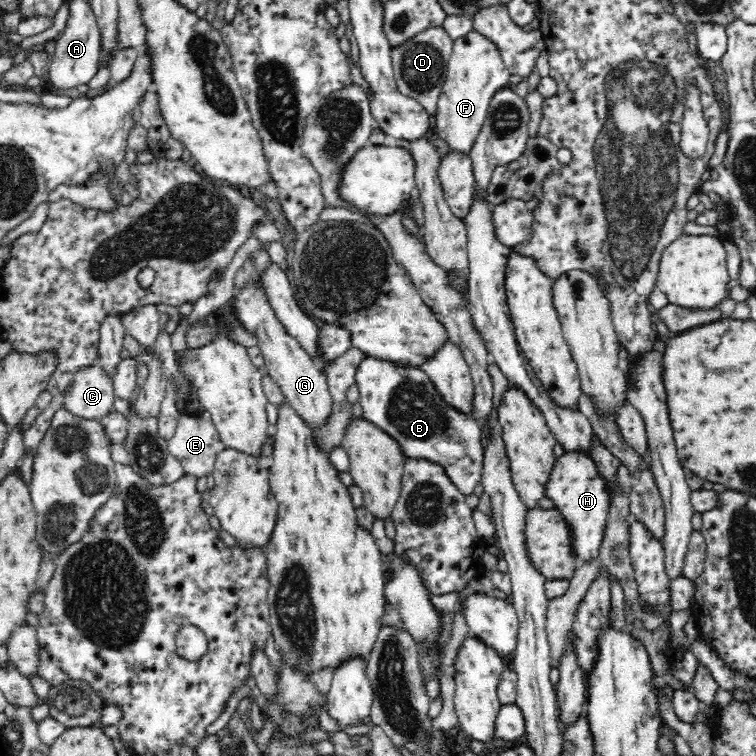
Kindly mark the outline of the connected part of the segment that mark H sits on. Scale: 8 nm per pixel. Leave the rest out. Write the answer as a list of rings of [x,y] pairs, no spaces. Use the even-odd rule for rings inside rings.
[[[583,450],[565,451],[556,460],[550,474],[546,484],[546,496],[564,513],[568,525],[572,527],[574,549],[578,553],[578,559],[585,561],[594,558],[599,544],[603,541],[612,497],[608,489],[608,479],[602,475],[591,454]]]

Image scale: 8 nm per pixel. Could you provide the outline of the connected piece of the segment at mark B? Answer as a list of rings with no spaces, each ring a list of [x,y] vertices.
[[[368,357],[358,369],[355,380],[360,390],[362,418],[394,437],[407,458],[428,458],[442,464],[460,492],[472,494],[482,480],[485,458],[478,422],[450,408],[420,367]]]

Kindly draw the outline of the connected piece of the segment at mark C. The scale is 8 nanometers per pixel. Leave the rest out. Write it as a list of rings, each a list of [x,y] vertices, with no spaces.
[[[102,364],[87,366],[75,375],[64,396],[64,407],[86,419],[100,419],[112,412],[116,395],[113,381]]]

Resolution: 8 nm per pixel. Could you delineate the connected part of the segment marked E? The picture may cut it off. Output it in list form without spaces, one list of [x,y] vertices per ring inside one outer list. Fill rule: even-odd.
[[[205,411],[201,415],[198,413],[180,413],[178,415],[176,430],[174,436],[167,441],[169,452],[180,460],[182,464],[183,471],[185,473],[192,473],[196,477],[200,478],[203,476],[211,477],[212,468],[214,467],[216,458],[220,455],[220,452],[223,452],[226,449],[224,441],[220,438],[220,433],[216,429],[214,421],[208,416],[208,413]]]

